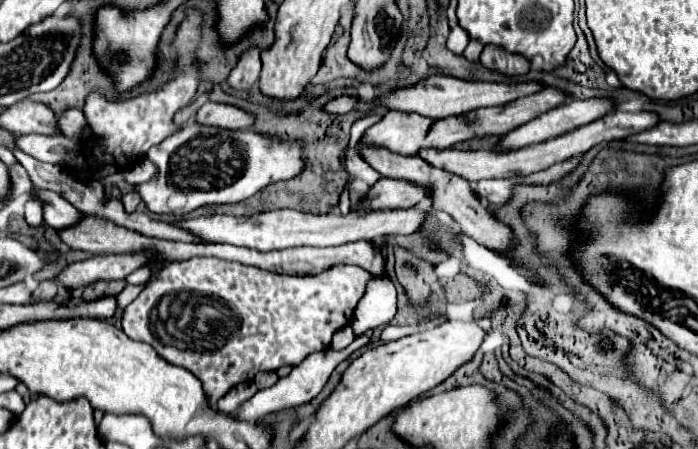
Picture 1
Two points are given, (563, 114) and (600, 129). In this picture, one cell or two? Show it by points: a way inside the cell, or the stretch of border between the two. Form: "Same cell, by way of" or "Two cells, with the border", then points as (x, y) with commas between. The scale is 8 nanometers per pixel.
Two cells, with the border (496, 149), (499, 152), (508, 152), (543, 143), (578, 129), (582, 125), (592, 123), (592, 121), (596, 121), (596, 119), (614, 110)

